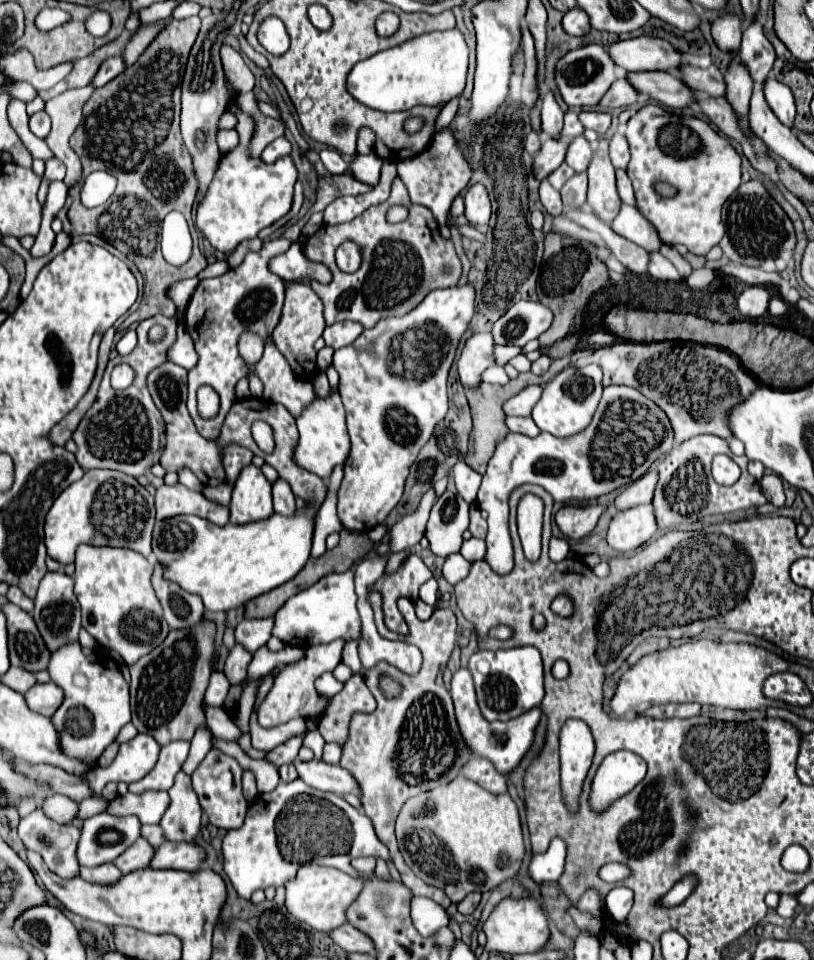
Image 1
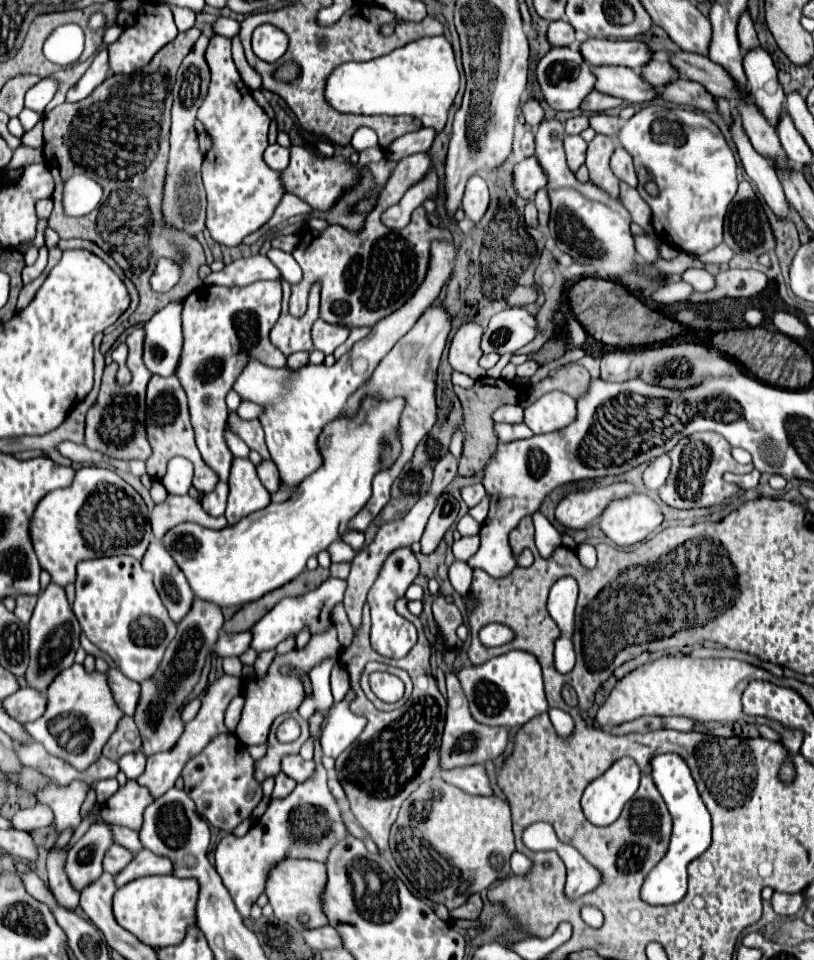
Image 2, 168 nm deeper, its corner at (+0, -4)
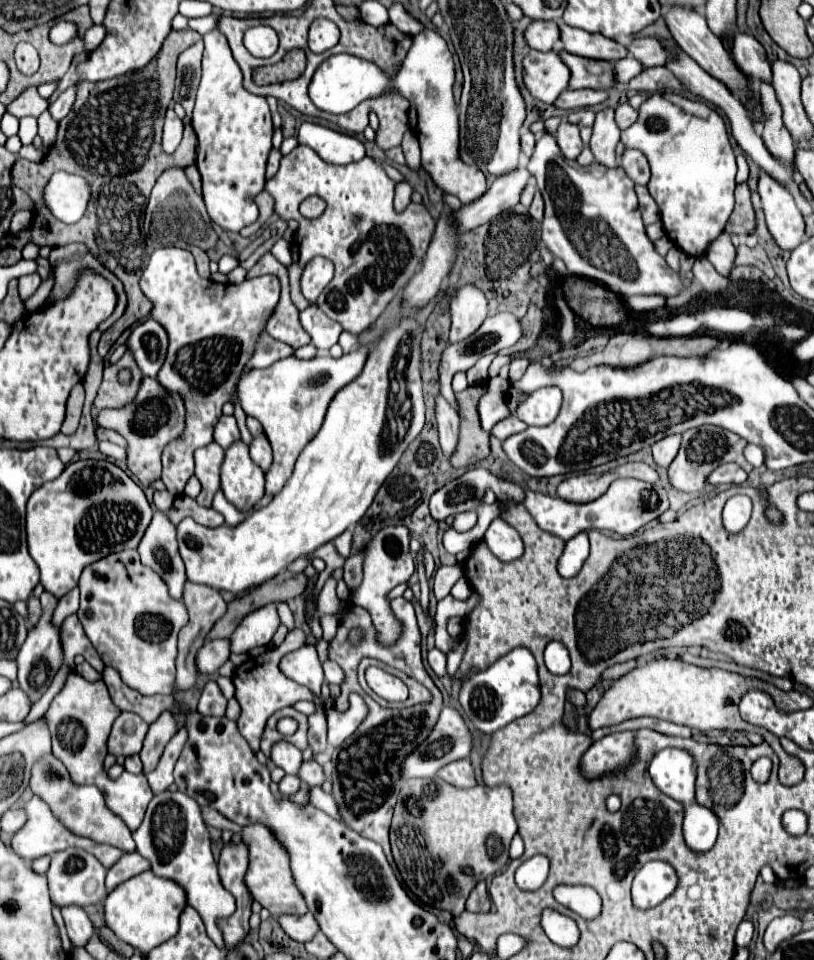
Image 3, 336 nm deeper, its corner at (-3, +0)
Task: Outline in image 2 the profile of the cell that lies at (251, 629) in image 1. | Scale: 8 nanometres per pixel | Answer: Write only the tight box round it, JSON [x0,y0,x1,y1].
[216,632,252,656]

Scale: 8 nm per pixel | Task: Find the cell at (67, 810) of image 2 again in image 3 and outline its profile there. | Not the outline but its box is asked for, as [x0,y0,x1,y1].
[9,796,121,868]

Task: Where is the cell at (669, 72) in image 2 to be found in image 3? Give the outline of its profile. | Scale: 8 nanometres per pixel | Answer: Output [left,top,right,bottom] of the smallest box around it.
[613,56,643,86]

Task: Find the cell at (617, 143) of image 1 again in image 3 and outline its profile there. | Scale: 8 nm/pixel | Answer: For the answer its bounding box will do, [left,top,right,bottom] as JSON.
[621,150,651,184]

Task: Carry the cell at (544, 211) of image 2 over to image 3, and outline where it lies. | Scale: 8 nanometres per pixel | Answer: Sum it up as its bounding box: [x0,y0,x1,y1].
[529,192,543,222]

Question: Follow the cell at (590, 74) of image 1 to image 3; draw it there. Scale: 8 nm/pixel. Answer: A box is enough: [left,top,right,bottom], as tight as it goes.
[523,50,569,104]

